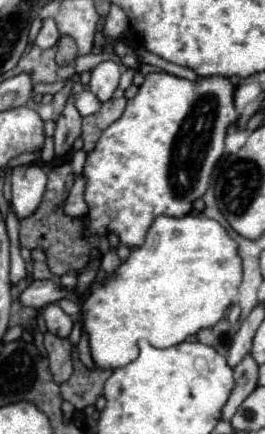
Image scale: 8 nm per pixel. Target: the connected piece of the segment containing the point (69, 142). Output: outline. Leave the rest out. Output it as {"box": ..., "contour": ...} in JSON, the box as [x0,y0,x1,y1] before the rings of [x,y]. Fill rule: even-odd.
{"box":[53,97,81,157],"contour":[[[69,97],[61,117],[57,119],[57,127],[55,127],[55,135],[53,135],[55,155],[67,157],[79,135],[81,135],[81,115],[77,113],[77,109],[73,105],[73,97]]]}

